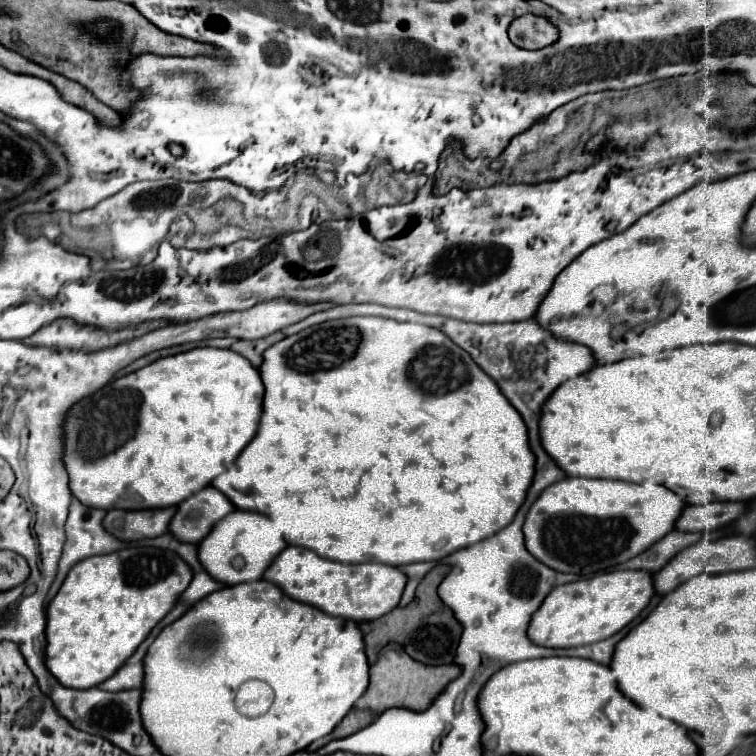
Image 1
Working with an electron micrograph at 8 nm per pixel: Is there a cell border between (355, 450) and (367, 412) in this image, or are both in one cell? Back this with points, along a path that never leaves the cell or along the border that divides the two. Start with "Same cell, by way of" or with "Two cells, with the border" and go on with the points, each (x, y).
Same cell, by way of (365, 428)

